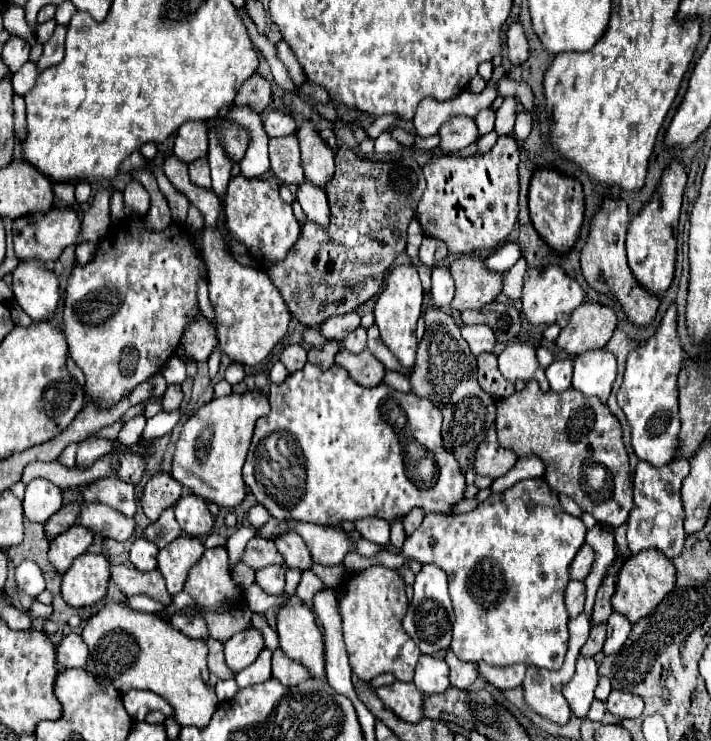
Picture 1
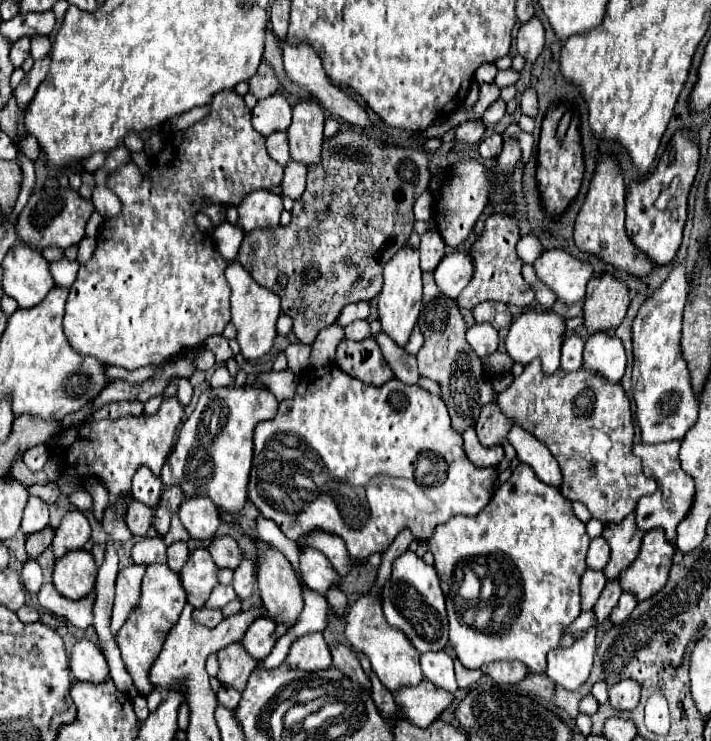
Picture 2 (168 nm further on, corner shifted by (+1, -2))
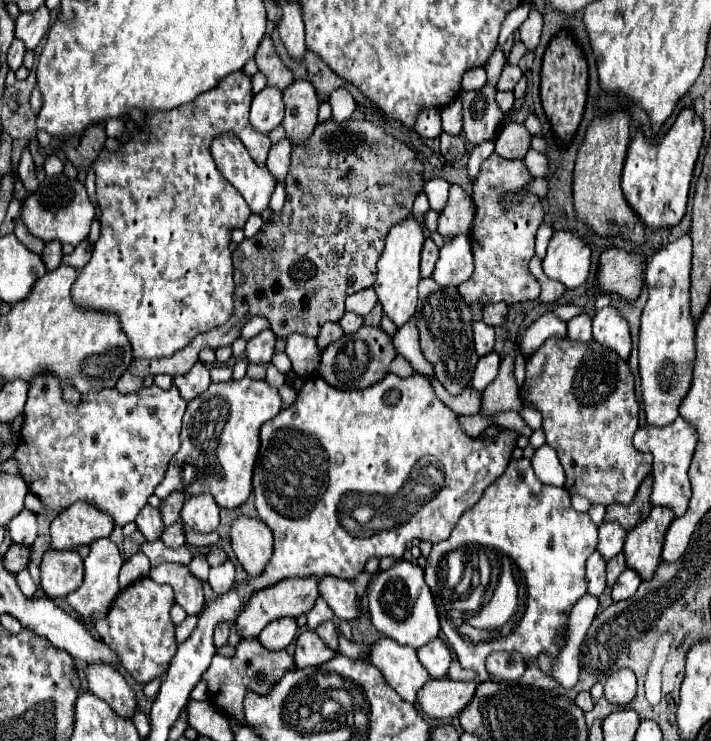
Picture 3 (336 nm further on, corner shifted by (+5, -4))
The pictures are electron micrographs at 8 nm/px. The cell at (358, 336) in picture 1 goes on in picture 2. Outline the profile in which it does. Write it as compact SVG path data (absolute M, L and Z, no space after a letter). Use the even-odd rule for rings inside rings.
M358 320L358 322L348 324L348 326L344 328L344 332L346 332L346 338L348 338L348 340L360 342L362 338L368 338L368 336L370 336L370 326L368 326L366 320Z

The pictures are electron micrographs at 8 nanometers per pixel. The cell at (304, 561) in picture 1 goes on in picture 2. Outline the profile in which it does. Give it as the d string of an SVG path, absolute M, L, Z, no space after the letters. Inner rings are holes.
M300 548L300 572L304 584L320 594L326 594L332 584L340 584L340 576L334 572L332 564L314 548Z

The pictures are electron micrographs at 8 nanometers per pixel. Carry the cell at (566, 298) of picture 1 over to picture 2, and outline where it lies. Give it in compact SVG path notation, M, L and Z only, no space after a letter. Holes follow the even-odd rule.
M548 250L536 262L534 270L538 278L556 294L566 306L580 302L586 294L586 286L592 278L592 266L574 260L564 250Z

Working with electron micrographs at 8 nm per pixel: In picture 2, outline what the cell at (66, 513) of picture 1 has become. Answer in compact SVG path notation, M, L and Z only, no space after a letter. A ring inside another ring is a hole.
M46 526L40 532L28 534L28 540L26 540L26 552L28 552L28 556L30 558L38 558L50 546L52 536L54 536L54 528L50 528L50 526Z

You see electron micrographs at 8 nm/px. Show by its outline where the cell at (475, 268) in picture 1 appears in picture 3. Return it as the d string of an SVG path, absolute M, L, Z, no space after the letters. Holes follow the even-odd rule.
M492 154L484 164L472 188L472 202L476 206L474 224L470 228L470 244L474 254L474 274L458 286L468 304L494 304L494 302L530 302L540 294L540 284L528 270L528 262L534 256L534 236L544 220L544 208L538 196L530 196L526 186L532 176L522 160L506 160ZM522 194L516 206L506 208L504 200Z

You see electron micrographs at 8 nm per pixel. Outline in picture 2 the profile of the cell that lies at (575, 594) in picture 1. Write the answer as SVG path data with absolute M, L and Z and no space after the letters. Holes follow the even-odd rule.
M586 570L582 574L582 580L580 580L580 596L582 596L582 612L586 610L592 610L594 608L594 602L600 598L602 590L606 586L606 578L602 572L596 572L596 570Z

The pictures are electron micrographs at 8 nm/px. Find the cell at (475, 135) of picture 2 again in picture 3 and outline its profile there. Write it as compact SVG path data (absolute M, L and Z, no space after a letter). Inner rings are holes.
M484 84L480 90L462 94L464 104L464 138L472 144L494 140L504 124L504 112L498 108L494 96L496 86Z

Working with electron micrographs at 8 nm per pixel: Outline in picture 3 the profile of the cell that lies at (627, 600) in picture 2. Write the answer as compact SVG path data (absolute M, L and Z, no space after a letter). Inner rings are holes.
M626 568L612 586L612 600L620 602L620 600L626 600L626 598L634 596L640 582L642 582L642 578L638 576L638 572L634 572L632 568Z

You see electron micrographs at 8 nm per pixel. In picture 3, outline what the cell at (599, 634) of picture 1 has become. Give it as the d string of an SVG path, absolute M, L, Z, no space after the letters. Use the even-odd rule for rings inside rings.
M620 552L618 556L614 556L614 558L608 560L608 574L606 574L606 582L608 582L608 586L614 584L614 580L620 576L620 572L622 572L624 568L626 568L626 560L624 560L622 552Z

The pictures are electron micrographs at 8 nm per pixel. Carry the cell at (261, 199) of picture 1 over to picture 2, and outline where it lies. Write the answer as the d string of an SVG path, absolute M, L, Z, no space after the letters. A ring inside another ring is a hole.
M254 190L236 206L238 222L236 226L244 234L256 228L278 228L282 214L282 198L270 190Z

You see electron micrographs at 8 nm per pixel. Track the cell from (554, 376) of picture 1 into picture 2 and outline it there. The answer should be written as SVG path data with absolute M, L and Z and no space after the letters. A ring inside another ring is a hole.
M570 336L564 346L562 346L562 358L560 358L560 370L564 372L574 372L582 366L582 350L584 350L584 340L580 336Z

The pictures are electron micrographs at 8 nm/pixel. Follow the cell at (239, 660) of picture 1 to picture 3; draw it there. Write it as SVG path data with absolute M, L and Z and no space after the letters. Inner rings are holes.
M284 616L278 618L274 622L270 622L258 636L260 644L266 646L268 650L284 650L296 636L298 632L298 624L296 618L292 616Z

